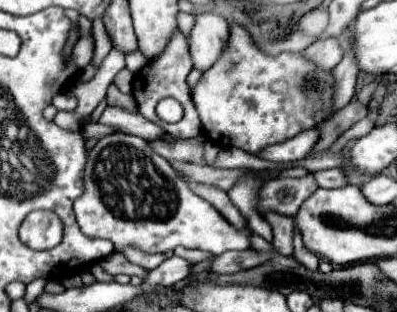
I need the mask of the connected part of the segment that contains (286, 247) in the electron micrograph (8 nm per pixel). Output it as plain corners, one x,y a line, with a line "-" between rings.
265,212
263,218
271,224
273,228
273,248
277,254
291,256
293,254
293,218
283,216
279,212

